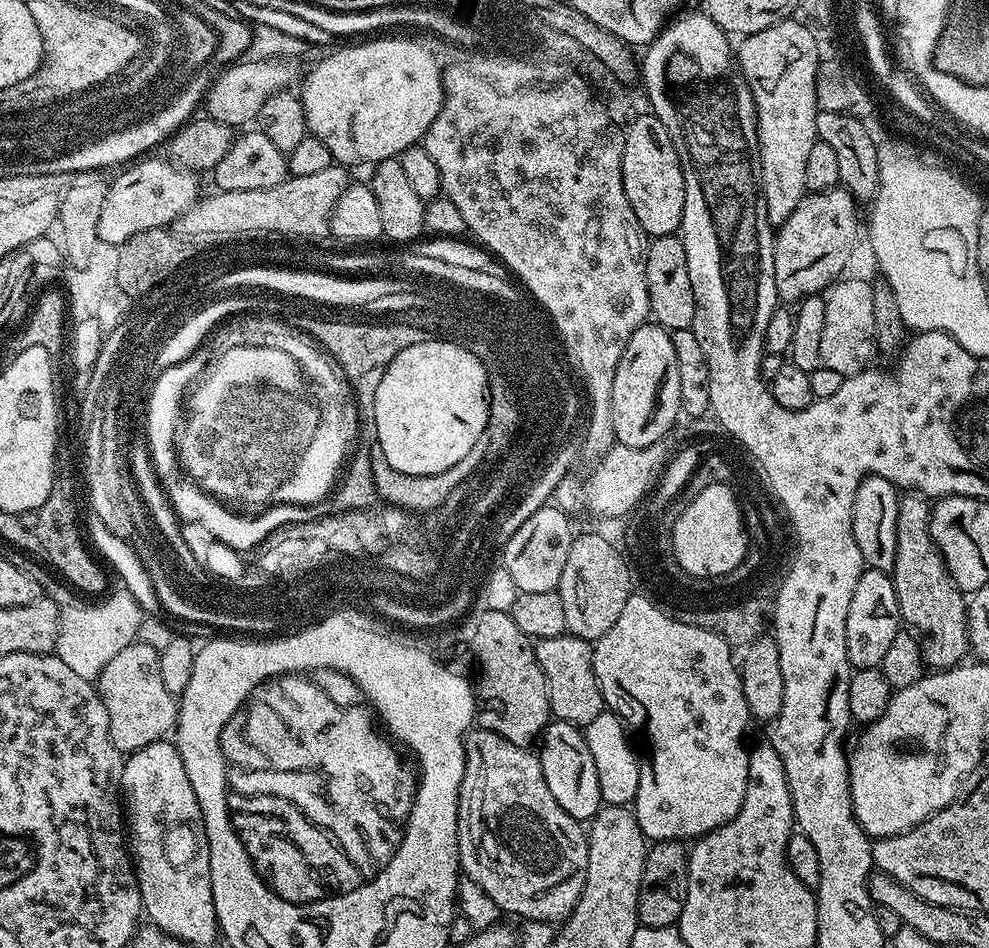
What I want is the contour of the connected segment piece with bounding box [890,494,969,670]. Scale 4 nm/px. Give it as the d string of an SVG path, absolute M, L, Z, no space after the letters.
M901 495L896 561L890 575L896 588L901 621L918 637L925 665L932 670L943 670L956 667L965 659L964 652L969 651L968 606L965 593L956 587L932 541L929 519L930 504L925 497Z

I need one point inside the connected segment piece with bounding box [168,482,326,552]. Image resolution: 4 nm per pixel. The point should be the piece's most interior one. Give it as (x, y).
(191, 504)

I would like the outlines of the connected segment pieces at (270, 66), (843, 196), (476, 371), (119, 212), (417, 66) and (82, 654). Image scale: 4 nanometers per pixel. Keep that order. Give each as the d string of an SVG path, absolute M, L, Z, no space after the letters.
M247 60L227 65L208 88L206 95L206 107L208 106L208 108L206 108L206 115L211 120L217 120L229 126L237 126L236 124L244 124L240 126L251 125L248 123L251 120L253 123L259 117L265 102L271 96L283 93L287 89L284 87L292 80L292 68L284 60Z
M833 186L824 192L808 192L798 202L790 218L779 226L774 236L774 282L781 301L799 302L808 296L820 296L829 286L845 275L844 267L852 256L856 244L856 208L858 202L843 186Z
M435 339L423 341L420 344L412 345L403 349L393 360L387 364L382 374L382 382L378 385L378 392L373 402L374 414L371 419L376 423L376 440L375 443L382 450L382 454L386 458L386 462L390 466L394 466L394 470L398 470L402 474L414 474L418 478L421 476L438 476L443 477L444 472L448 472L451 468L456 468L464 464L467 455L477 451L476 443L479 435L482 434L483 428L487 424L489 410L489 386L488 374L483 369L482 361L475 356L463 344L456 343L451 339Z
M140 158L129 163L123 170L117 171L117 176L111 178L105 190L105 201L102 207L102 214L99 215L97 238L101 245L112 244L119 246L124 244L134 234L142 234L146 230L155 228L168 228L169 225L179 217L190 205L195 204L201 195L202 189L198 181L197 173L188 172L185 168L179 168L167 158L161 160L148 160L152 158Z
M378 38L365 39L365 44L352 42L349 48L337 47L321 55L324 57L309 70L304 80L302 103L306 126L311 136L330 150L333 161L340 166L375 166L399 157L407 148L417 147L430 130L434 118L438 118L438 110L444 101L442 64L418 41L374 39Z
M119 590L113 596L105 595L104 604L64 604L60 609L60 636L56 639L54 654L70 666L82 678L95 681L96 677L102 674L106 662L118 654L118 650L126 650L139 637L140 622L142 613L138 602L135 601L130 593L125 590Z

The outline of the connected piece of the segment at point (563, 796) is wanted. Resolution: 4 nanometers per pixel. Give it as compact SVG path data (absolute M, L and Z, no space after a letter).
M553 719L545 727L538 740L538 755L546 786L554 794L554 802L566 810L575 820L588 822L602 807L598 790L598 770L594 770L594 758L590 758L590 746L586 746L583 731L577 725Z

